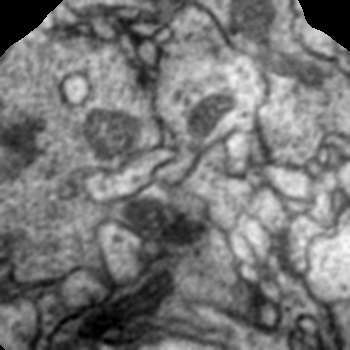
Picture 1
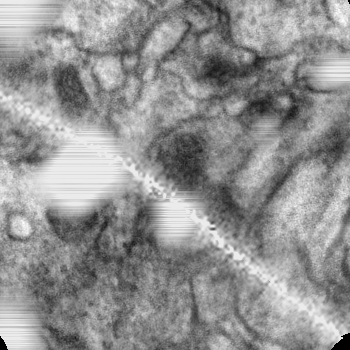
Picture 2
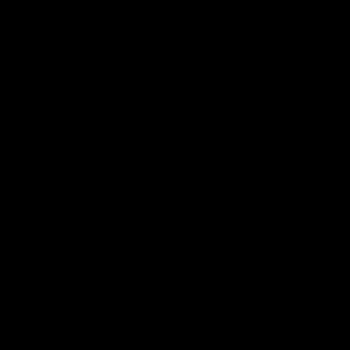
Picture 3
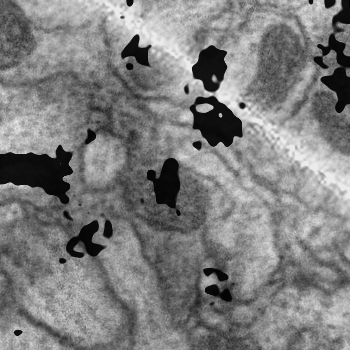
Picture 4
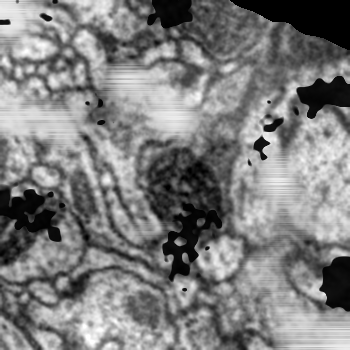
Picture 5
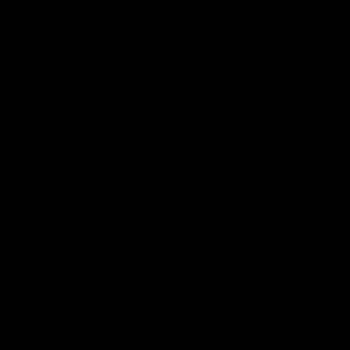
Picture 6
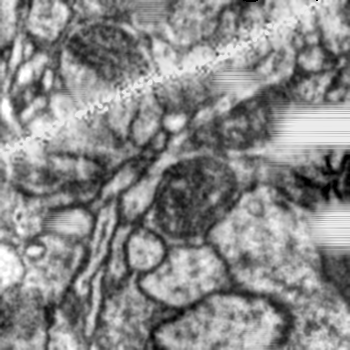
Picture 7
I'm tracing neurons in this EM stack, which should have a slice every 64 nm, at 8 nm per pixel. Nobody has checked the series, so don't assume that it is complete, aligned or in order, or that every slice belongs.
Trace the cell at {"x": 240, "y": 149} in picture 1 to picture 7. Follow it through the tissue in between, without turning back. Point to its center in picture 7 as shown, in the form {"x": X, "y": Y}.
{"x": 165, "y": 56}

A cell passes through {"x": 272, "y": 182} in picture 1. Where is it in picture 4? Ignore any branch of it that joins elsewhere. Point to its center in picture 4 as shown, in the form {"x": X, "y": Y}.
{"x": 316, "y": 231}

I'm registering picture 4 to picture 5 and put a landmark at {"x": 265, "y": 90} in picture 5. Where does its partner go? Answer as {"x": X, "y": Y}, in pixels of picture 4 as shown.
{"x": 147, "y": 324}

